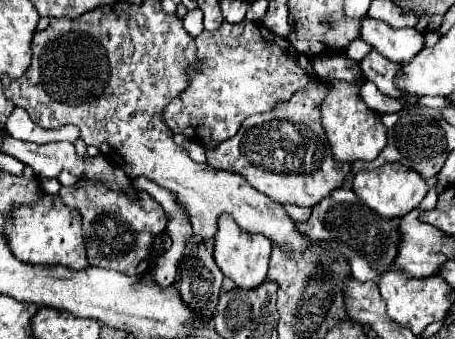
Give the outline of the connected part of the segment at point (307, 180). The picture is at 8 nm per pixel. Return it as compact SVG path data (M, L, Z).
M318 80L296 92L286 104L278 104L274 112L246 118L236 136L218 144L216 150L206 150L208 164L244 176L250 186L280 204L316 206L340 188L352 170L352 164L334 160L322 128L322 116L316 104L324 100L326 92L326 82Z

